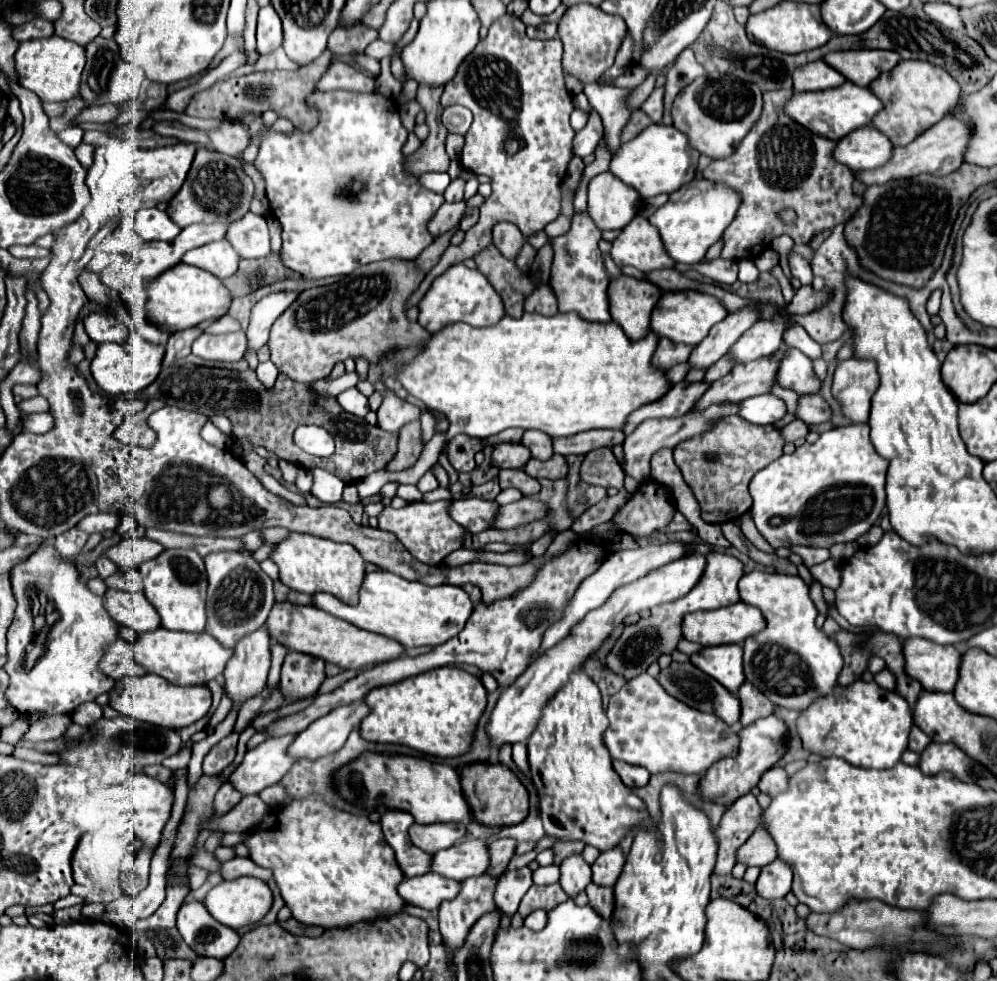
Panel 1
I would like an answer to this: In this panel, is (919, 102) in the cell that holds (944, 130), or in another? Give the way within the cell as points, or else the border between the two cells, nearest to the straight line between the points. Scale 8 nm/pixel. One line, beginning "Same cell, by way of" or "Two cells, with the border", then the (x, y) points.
Two cells, with the border (893, 147), (907, 146), (916, 138), (919, 138), (920, 134), (926, 132), (928, 128), (935, 126), (942, 118), (948, 115)

